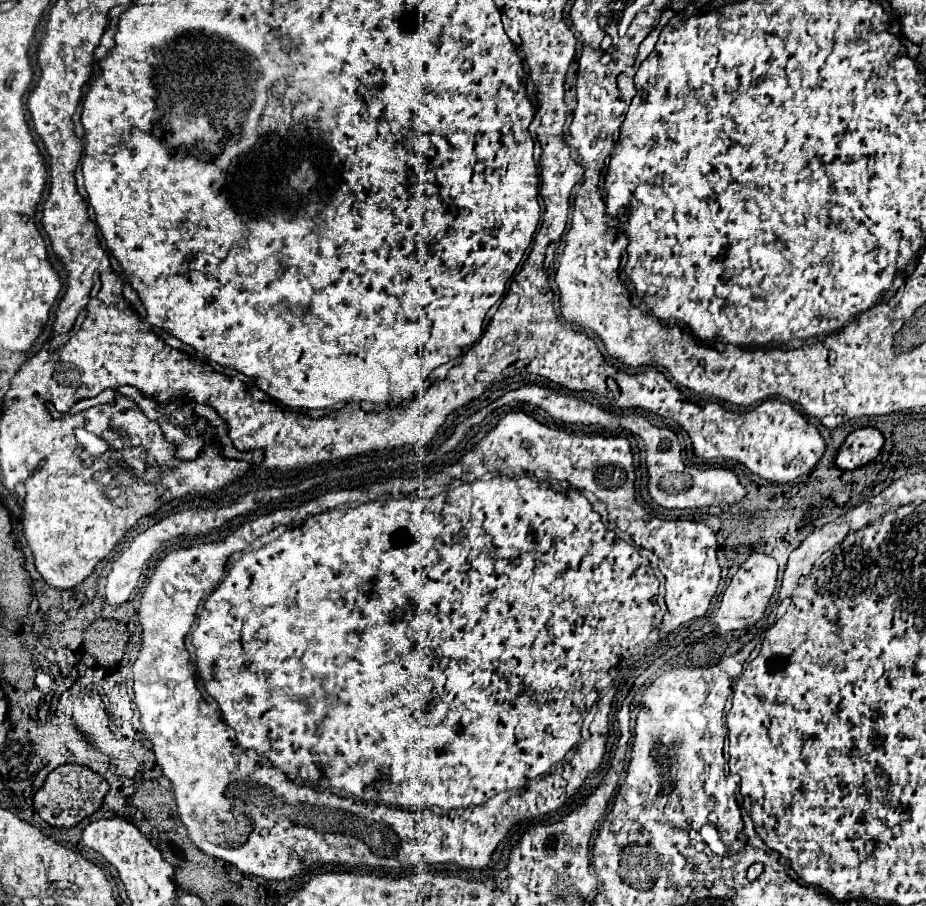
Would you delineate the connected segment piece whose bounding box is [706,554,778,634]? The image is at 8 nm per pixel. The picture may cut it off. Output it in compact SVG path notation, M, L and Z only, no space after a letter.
M752 554L740 568L738 572L732 576L722 602L720 602L720 610L714 616L714 620L706 626L712 632L730 632L730 630L744 630L744 628L752 628L766 612L770 598L776 590L776 576L778 576L778 564L772 556L766 554Z

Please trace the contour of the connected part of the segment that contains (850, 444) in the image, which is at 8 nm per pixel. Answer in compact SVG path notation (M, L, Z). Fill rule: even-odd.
M876 428L854 430L846 438L846 442L840 446L836 464L842 464L842 466L838 466L842 470L856 470L856 468L876 460L882 446L884 446L884 434L880 430L876 430Z

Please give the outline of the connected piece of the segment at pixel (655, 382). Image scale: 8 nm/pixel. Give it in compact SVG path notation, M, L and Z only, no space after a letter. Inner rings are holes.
M648 370L638 376L616 374L614 382L618 386L618 400L612 400L614 406L644 408L664 418L676 420L690 434L696 456L704 460L712 458L736 460L746 468L750 468L752 474L768 482L776 484L794 482L802 474L814 470L828 448L818 428L810 424L798 410L794 410L790 402L770 398L744 412L726 410L718 402L710 402L706 404L706 408L698 408L694 404L684 402L680 390L672 382L668 382L664 374L656 370Z

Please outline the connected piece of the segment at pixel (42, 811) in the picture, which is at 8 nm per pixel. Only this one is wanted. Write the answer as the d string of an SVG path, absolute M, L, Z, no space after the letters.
M64 764L54 768L42 788L34 794L34 808L38 810L40 818L46 820L50 826L56 828L74 828L82 820L90 818L94 812L100 810L104 796L108 792L108 782L104 776L96 774L94 770L78 764Z

